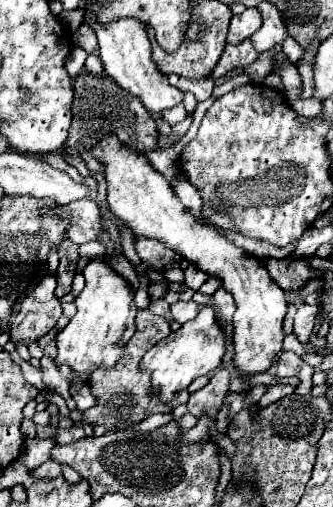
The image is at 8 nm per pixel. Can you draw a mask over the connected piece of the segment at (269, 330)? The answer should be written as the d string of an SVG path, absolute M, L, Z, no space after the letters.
M113 134L101 136L93 150L93 158L105 168L107 182L107 202L113 214L129 228L135 236L155 238L165 242L169 248L177 250L185 260L207 270L211 276L223 278L223 286L235 296L237 310L233 314L233 364L237 372L247 378L271 368L273 360L281 354L283 346L283 318L287 312L287 300L283 290L271 280L267 268L257 260L237 248L219 230L199 224L179 202L171 184L151 166L145 154L123 146Z

